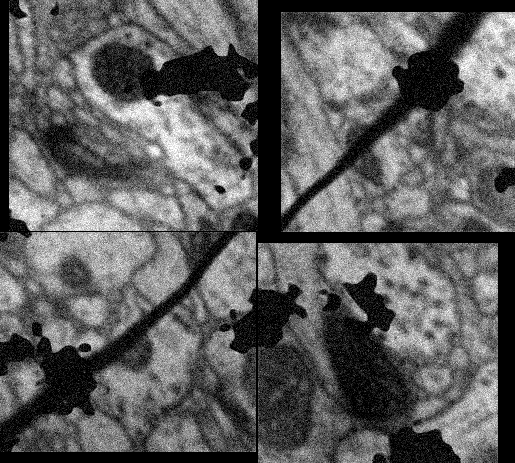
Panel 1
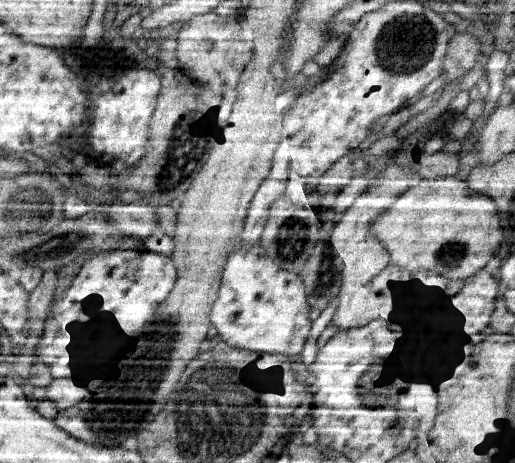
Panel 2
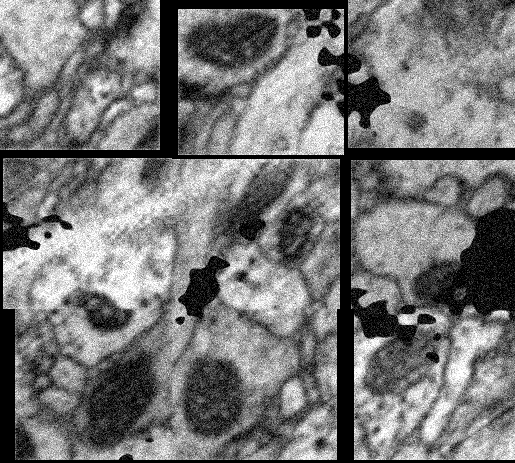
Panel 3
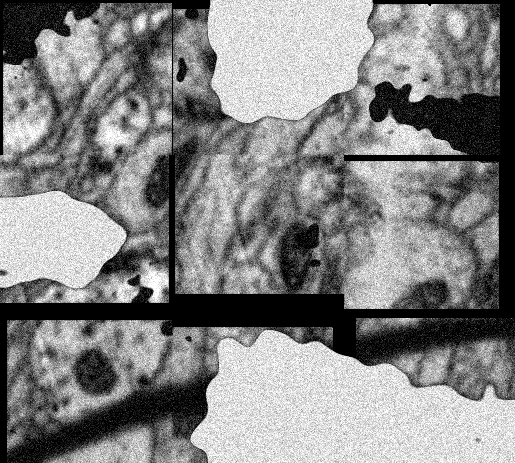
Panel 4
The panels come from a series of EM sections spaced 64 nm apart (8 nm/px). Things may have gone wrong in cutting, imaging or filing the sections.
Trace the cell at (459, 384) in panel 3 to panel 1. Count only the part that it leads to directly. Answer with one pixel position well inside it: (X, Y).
(58, 338)

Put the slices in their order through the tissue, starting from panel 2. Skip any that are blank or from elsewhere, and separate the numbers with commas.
2, 1, 4, 3

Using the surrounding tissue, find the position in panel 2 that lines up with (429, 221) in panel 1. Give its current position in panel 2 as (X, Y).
(104, 237)

